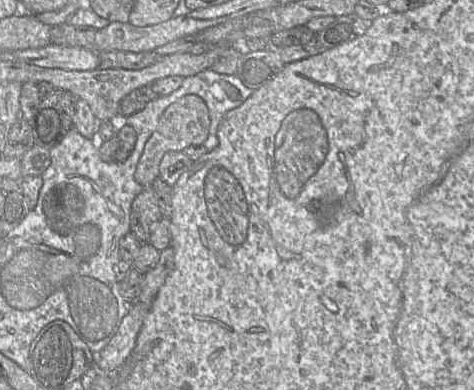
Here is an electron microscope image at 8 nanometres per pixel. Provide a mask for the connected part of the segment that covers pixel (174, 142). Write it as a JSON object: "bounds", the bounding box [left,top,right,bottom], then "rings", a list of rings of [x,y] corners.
{"bounds":[135,95,210,187],"rings":[[[185,95],[169,105],[144,146],[135,170],[135,180],[143,187],[151,186],[152,182],[159,177],[159,165],[163,156],[169,151],[183,151],[192,145],[203,145],[209,135],[210,123],[208,107],[198,95]]]}

